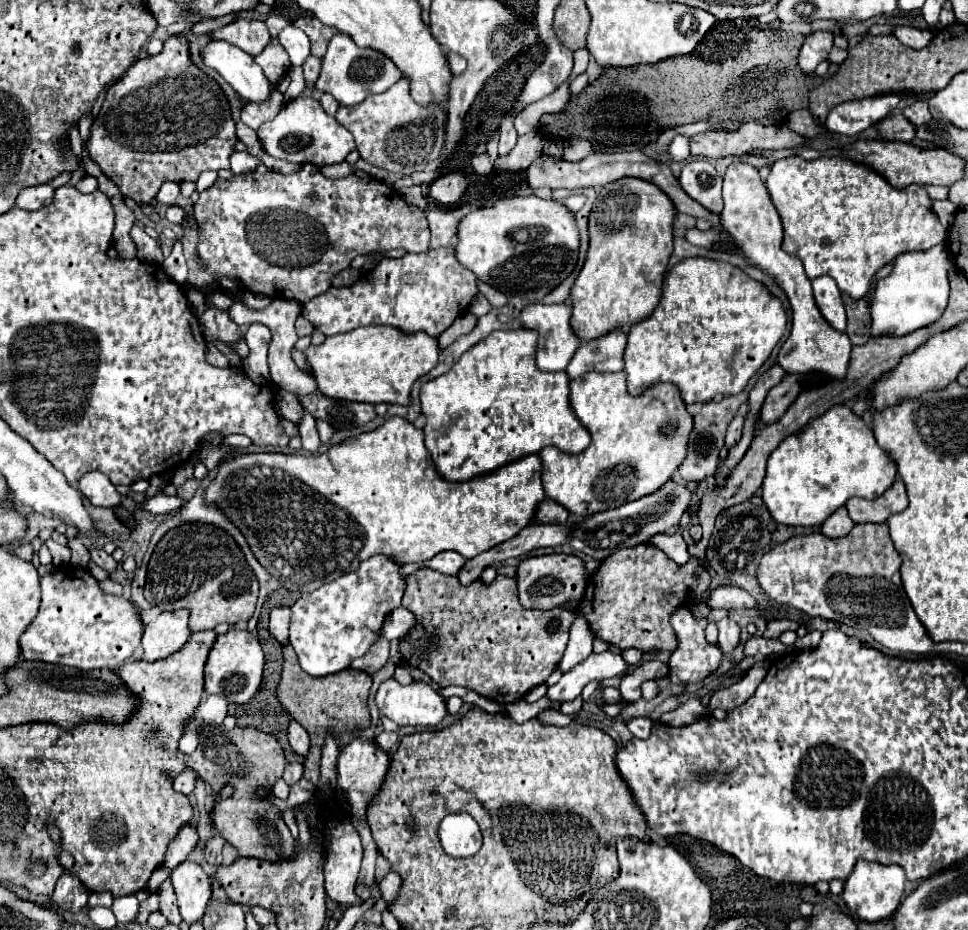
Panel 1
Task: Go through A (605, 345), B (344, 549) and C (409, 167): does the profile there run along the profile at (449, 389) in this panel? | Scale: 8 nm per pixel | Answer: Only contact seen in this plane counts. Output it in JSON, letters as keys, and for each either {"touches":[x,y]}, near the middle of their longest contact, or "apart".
{"A":{"touches":[567,376]},"B":{"touches":[472,477]},"C":"apart"}

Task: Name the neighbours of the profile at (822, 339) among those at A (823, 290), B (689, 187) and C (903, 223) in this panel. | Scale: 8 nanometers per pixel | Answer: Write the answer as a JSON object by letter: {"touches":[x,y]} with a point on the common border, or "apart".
{"A":{"touches":[820,311]},"B":{"touches":[722,195]},"C":{"touches":[782,233]}}

